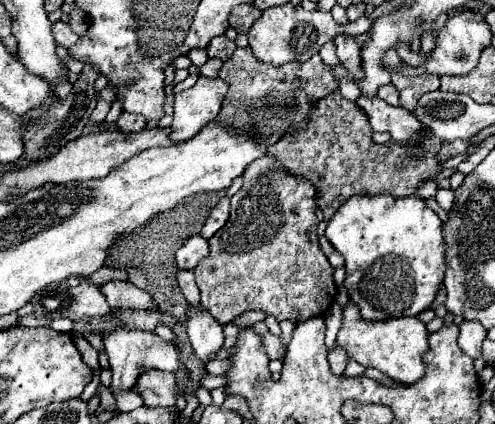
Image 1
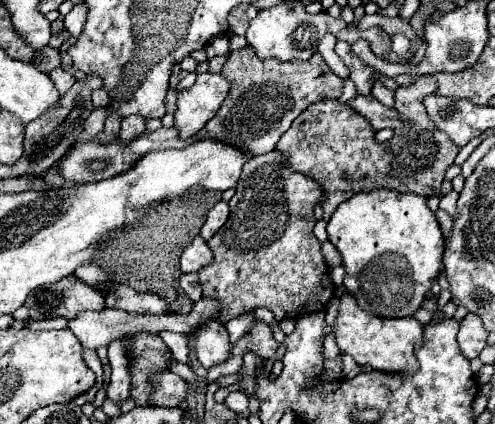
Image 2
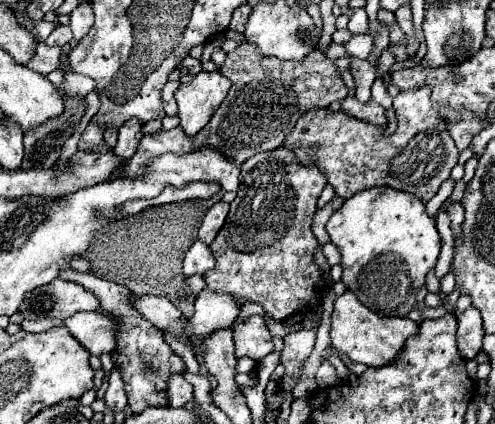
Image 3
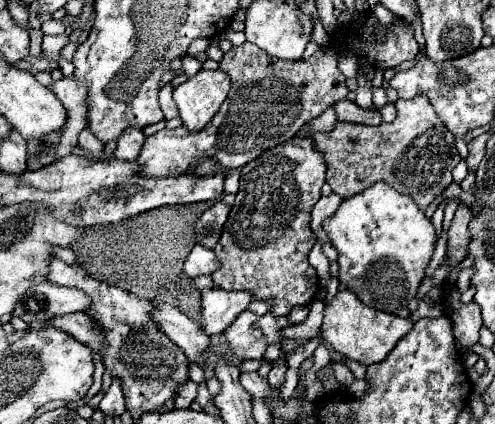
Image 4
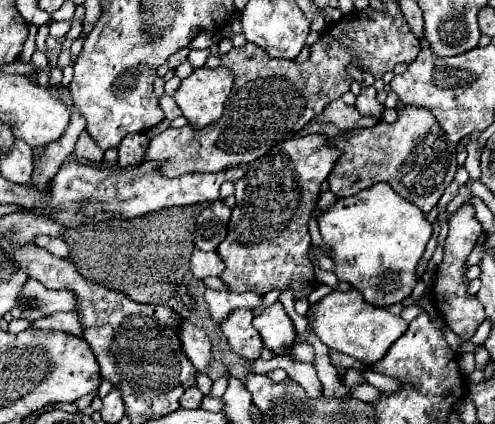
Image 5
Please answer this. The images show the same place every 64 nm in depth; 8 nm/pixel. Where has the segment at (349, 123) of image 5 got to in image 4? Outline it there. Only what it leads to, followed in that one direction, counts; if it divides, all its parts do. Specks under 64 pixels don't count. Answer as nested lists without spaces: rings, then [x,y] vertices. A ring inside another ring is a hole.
[[[340,100],[336,102],[336,114],[338,120],[354,122],[354,124],[382,124],[382,114],[378,108],[362,108],[352,100]]]

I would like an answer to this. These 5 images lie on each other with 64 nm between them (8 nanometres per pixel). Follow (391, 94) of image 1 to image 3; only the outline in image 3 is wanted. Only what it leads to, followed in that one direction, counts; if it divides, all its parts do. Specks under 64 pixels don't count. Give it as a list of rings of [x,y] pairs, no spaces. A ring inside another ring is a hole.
[[[380,78],[372,86],[372,100],[376,100],[384,108],[390,108],[392,106],[392,96],[388,94],[388,90],[386,90],[386,86],[384,86],[384,82]]]

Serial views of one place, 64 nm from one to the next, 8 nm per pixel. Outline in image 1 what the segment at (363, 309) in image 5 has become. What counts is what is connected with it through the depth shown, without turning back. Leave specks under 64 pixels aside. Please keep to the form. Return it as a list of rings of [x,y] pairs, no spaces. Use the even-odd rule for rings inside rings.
[[[356,304],[344,308],[342,328],[338,332],[338,344],[348,352],[352,360],[366,368],[378,368],[388,378],[400,384],[414,384],[426,374],[426,364],[422,356],[428,352],[426,324],[420,318],[392,318],[388,322],[366,322],[360,318]]]

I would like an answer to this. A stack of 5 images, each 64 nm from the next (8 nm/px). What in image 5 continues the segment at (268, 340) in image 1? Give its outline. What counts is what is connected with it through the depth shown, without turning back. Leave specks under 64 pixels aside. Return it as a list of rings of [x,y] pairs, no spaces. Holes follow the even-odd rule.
[[[238,310],[224,320],[220,330],[230,342],[230,348],[246,360],[258,360],[264,348],[258,330],[252,326],[254,314],[250,310]]]

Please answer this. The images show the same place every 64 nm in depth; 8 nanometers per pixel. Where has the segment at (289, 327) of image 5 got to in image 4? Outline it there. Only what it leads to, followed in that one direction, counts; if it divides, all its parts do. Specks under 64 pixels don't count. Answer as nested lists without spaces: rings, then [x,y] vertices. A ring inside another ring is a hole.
[[[266,312],[264,316],[260,316],[258,324],[260,324],[264,336],[268,338],[268,342],[272,342],[272,344],[274,344],[274,342],[280,342],[280,330],[282,330],[284,326],[290,326],[288,318],[284,318],[284,320],[276,320],[270,312]]]

